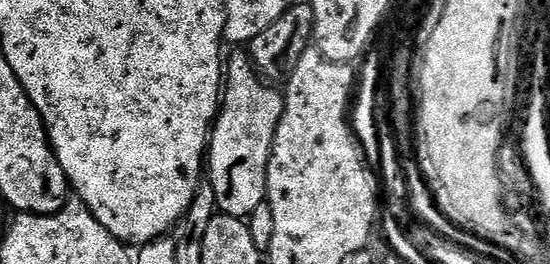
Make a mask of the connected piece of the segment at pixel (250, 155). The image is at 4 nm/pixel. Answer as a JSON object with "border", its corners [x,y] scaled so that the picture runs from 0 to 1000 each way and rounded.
{"border":[[[447,201],[427,205],[416,220],[409,250],[409,337],[402,356],[391,473],[384,481],[373,629],[380,648],[380,697],[391,731],[393,784],[425,826],[447,830],[460,803],[460,788],[467,788],[467,773],[480,765],[485,742],[485,625],[500,504],[515,436],[515,356],[498,337],[505,341],[473,292]]]}

